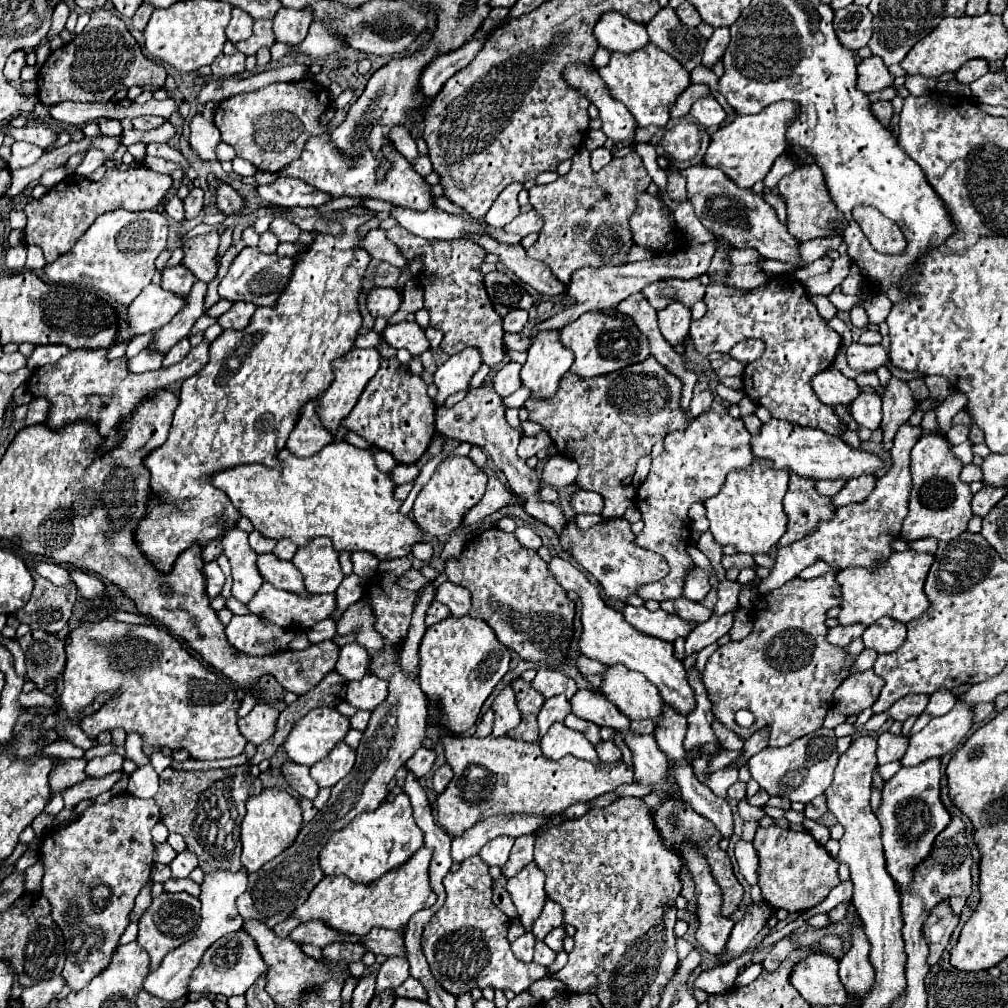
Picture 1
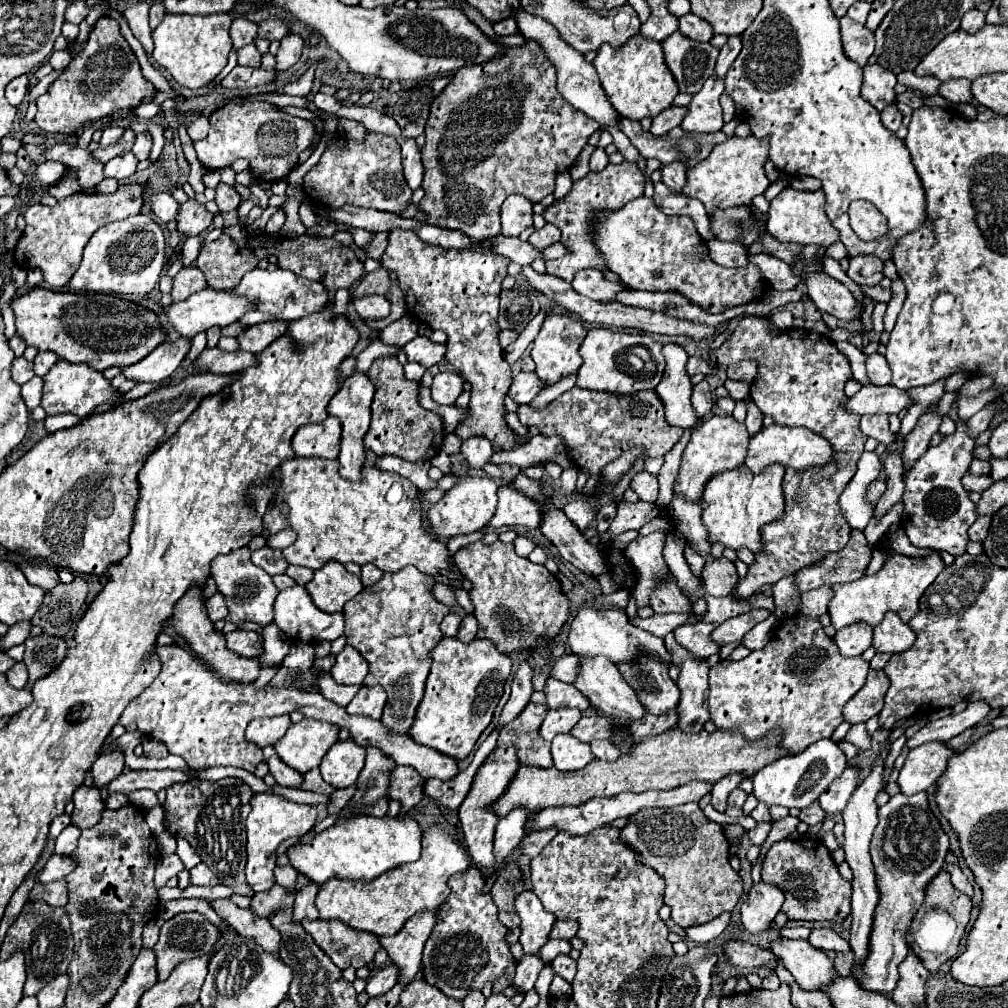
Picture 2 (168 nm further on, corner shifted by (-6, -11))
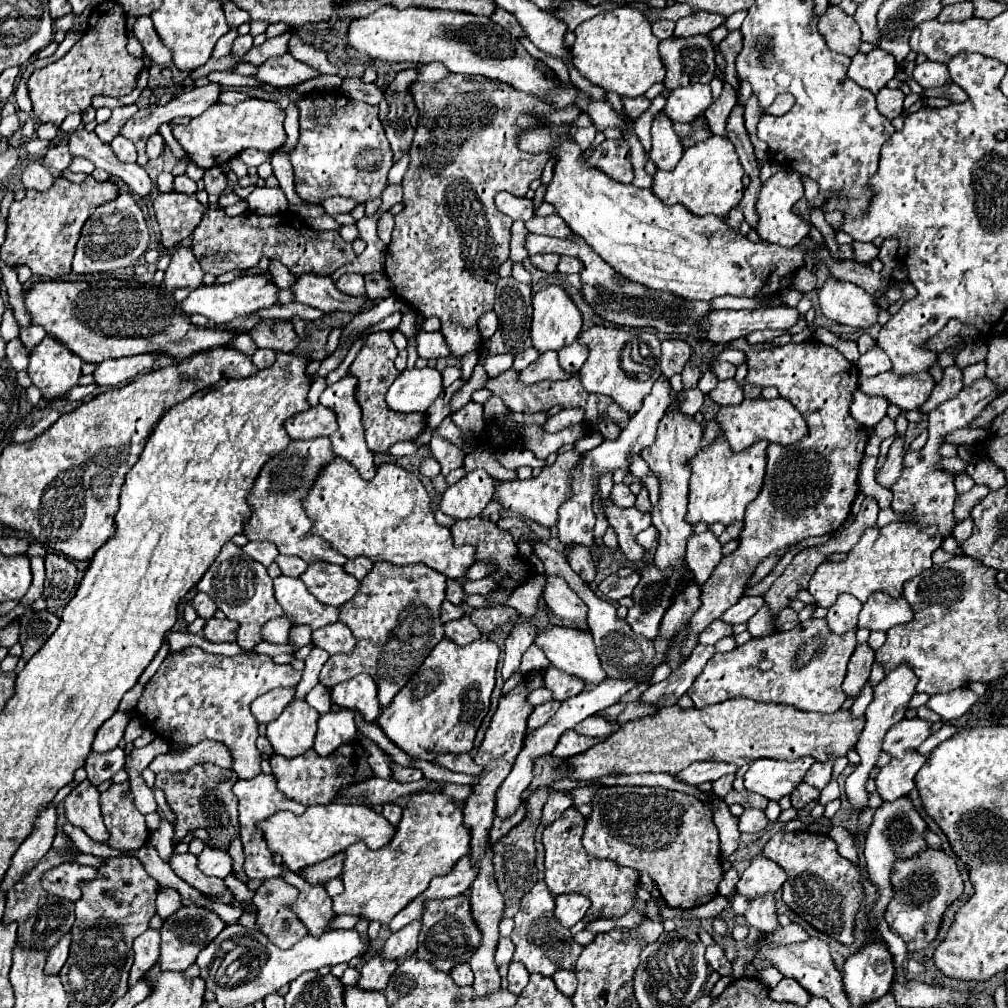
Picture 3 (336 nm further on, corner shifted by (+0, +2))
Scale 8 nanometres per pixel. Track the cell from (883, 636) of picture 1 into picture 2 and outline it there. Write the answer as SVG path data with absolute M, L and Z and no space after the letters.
M886 614L884 622L874 628L872 646L880 654L902 654L912 648L914 640L916 634L898 618L898 614Z

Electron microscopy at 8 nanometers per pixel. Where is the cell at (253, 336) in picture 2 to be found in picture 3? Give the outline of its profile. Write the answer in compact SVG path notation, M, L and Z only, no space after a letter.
M262 321L250 331L250 337L258 347L292 353L298 347L298 335L288 321Z

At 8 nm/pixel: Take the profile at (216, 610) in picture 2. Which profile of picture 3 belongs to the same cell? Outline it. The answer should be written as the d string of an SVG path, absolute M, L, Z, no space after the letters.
M200 591L192 597L192 607L202 619L212 619L216 613L214 601L210 601L210 597L206 597L206 593L200 593Z

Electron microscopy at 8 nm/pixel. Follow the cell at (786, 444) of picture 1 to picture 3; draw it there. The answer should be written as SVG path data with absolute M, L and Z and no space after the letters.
M764 397L744 399L740 405L720 407L720 411L716 413L716 421L720 425L722 435L726 437L726 441L730 443L730 447L734 451L746 449L762 439L766 439L770 443L780 443L780 445L792 445L794 441L800 441L808 433L808 427L804 423L804 419L800 417L800 413L784 397L776 397L770 401Z

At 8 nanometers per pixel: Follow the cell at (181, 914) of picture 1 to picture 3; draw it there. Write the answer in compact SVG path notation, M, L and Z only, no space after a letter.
M190 905L190 907L182 907L178 909L174 915L170 915L166 921L164 921L164 927L160 929L162 933L162 947L160 947L160 969L162 971L184 971L188 969L198 953L210 945L210 941L214 941L218 937L218 933L226 927L226 923L212 911L204 909L204 907L196 907L196 905Z

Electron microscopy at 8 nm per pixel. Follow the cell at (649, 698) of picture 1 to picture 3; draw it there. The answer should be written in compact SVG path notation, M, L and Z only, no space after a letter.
M546 625L536 635L534 645L546 653L550 665L576 675L586 683L598 685L598 681L606 679L588 631Z

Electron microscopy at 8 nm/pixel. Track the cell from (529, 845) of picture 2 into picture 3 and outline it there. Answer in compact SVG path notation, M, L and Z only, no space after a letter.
M550 793L548 795L548 801L546 801L546 805L544 805L544 815L542 815L542 819L546 821L546 823L552 823L552 821L556 821L558 817L560 817L560 813L564 813L568 807L572 805L572 799L570 799L570 795L566 795L566 793Z

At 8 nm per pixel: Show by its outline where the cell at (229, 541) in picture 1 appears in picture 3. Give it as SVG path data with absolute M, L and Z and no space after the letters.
M228 541L216 561L208 567L204 577L196 585L198 591L206 593L218 609L226 615L226 619L238 623L238 647L244 651L254 649L262 641L262 627L266 621L274 617L284 617L284 609L274 599L272 591L272 579L266 573L266 567L248 557L240 547L236 547L232 541Z

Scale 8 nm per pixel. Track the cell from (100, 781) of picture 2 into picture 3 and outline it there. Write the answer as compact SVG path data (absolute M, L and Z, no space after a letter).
M116 711L116 713L114 713L108 721L104 721L104 725L98 729L92 749L94 749L96 753L106 753L106 751L116 749L118 741L124 737L124 729L126 729L128 721L130 721L130 719L128 719L126 713Z

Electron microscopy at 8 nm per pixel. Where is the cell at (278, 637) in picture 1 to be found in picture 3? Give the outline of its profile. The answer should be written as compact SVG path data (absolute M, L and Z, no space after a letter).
M208 619L206 625L204 625L204 637L210 641L210 643L232 643L236 641L236 633L238 633L238 627L234 625L234 621L230 619Z

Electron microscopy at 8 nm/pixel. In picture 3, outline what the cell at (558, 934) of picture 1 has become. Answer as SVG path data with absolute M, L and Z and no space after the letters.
M560 969L552 979L562 995L566 995L566 997L574 995L574 991L576 991L576 975L574 973L566 973L564 969Z

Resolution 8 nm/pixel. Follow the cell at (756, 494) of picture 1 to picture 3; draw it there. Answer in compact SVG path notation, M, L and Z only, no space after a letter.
M716 437L710 445L702 447L690 461L690 503L686 521L690 523L714 523L720 521L722 525L730 525L732 521L742 521L746 513L746 505L754 501L758 489L762 489L764 471L766 471L766 447L768 441L758 441L748 449L734 453L726 439Z

